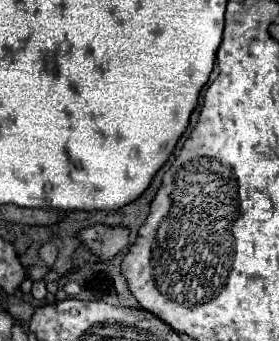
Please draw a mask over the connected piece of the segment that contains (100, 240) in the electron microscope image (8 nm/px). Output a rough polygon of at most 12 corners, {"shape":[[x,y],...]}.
{"shape":[[95,224],[81,230],[81,242],[101,260],[129,244],[125,226]]}

